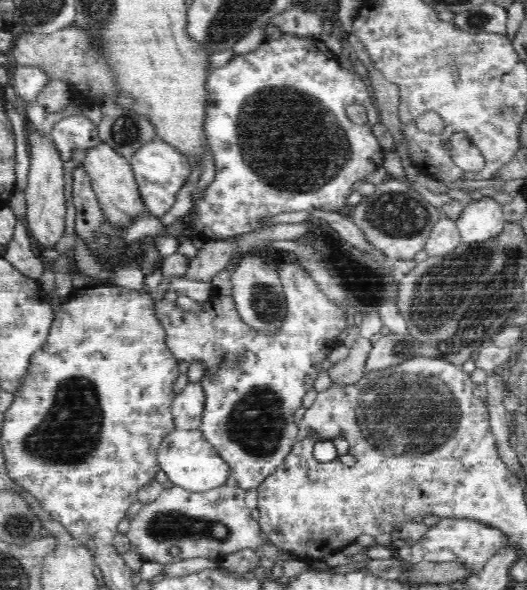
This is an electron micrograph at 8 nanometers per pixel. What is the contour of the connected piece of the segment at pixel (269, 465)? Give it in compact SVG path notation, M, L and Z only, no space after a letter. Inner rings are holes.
M282 263L278 267L278 274L287 302L287 313L282 329L275 336L253 332L240 319L234 299L217 291L207 301L200 302L200 312L187 312L176 302L165 299L155 301L157 318L165 330L167 347L178 363L185 361L190 365L191 361L201 361L205 365L205 372L200 379L205 407L198 429L202 430L203 437L229 464L231 477L244 491L258 488L286 459L297 441L298 425L295 424L293 414L302 406L303 397L309 389L313 389L321 373L317 363L325 361L327 355L339 345L338 337L347 327L347 314L343 314L345 311L329 300L329 296L323 293L317 282L300 265Z

